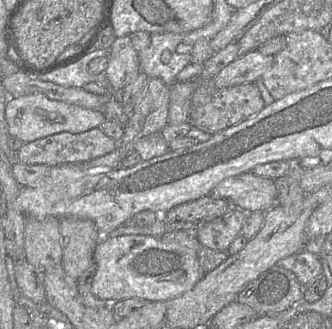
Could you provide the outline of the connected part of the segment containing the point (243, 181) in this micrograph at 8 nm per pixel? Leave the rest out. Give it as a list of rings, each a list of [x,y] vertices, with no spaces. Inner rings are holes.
[[[248,172],[222,180],[210,195],[230,200],[247,213],[266,212],[277,204],[278,187],[273,179]]]

